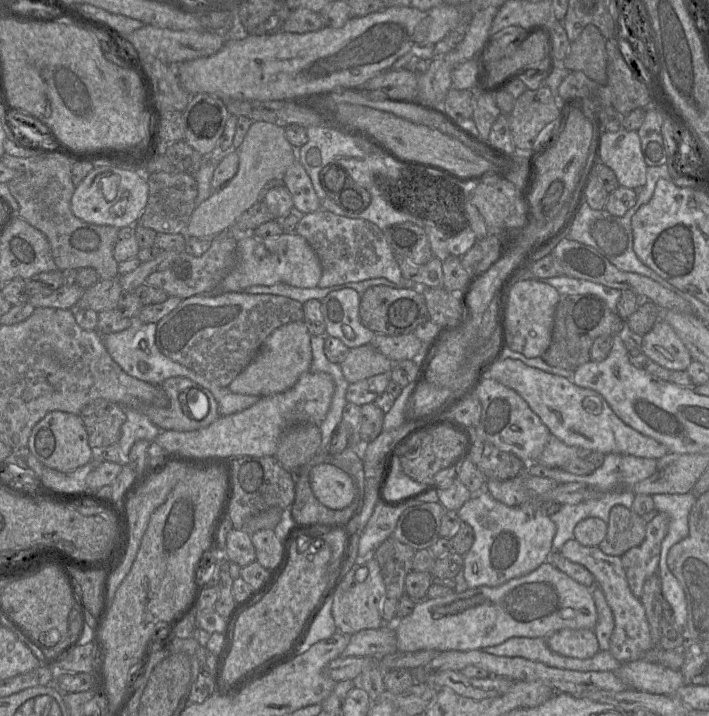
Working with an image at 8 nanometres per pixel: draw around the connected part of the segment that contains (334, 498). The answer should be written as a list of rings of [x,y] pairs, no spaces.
[[[332,464],[315,465],[310,471],[309,481],[318,501],[332,510],[347,508],[357,495],[352,477]]]

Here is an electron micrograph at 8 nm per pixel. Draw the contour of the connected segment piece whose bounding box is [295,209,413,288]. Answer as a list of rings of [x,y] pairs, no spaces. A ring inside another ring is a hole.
[[[320,209],[304,214],[296,225],[295,233],[306,239],[319,258],[322,267],[319,288],[371,278],[385,278],[395,284],[413,282],[403,277],[383,231],[372,222],[349,219]]]

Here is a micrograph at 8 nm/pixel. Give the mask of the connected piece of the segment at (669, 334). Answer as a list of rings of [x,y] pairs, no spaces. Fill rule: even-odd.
[[[662,319],[642,336],[641,349],[651,360],[671,371],[687,371],[693,360],[673,328]]]

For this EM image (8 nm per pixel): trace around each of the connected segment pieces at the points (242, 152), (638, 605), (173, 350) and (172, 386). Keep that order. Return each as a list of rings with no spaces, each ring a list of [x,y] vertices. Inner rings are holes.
[[[253,121],[246,133],[238,152],[238,170],[235,176],[219,190],[215,190],[211,195],[197,206],[185,229],[187,237],[216,237],[225,234],[234,225],[236,219],[256,202],[262,200],[264,192],[276,185],[283,185],[281,180],[287,168],[297,160],[297,151],[291,146],[285,136],[285,128],[263,121]]]
[[[570,539],[560,548],[560,554],[571,562],[587,568],[595,578],[612,610],[614,630],[610,637],[609,652],[621,663],[643,659],[644,654],[654,646],[645,608],[639,598],[631,592],[621,557],[603,553],[598,546],[583,546]]]
[[[246,292],[195,295],[183,299],[156,324],[156,344],[160,352],[174,362],[218,386],[229,387],[274,330],[291,322],[303,321],[303,318],[303,304],[285,296]]]
[[[171,377],[165,380],[160,387],[169,399],[167,407],[157,407],[138,400],[126,403],[125,408],[146,415],[161,430],[194,431],[209,426],[219,418],[218,405],[209,390],[186,377]],[[197,388],[203,392],[209,401],[209,413],[201,420],[192,416],[188,390]]]

